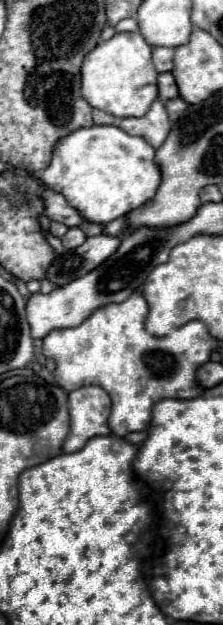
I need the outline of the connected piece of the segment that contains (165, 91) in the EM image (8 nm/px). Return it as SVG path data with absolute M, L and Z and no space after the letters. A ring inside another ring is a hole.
M161 73L157 85L159 85L159 99L167 101L167 99L179 97L179 89L177 89L177 83L171 73Z

